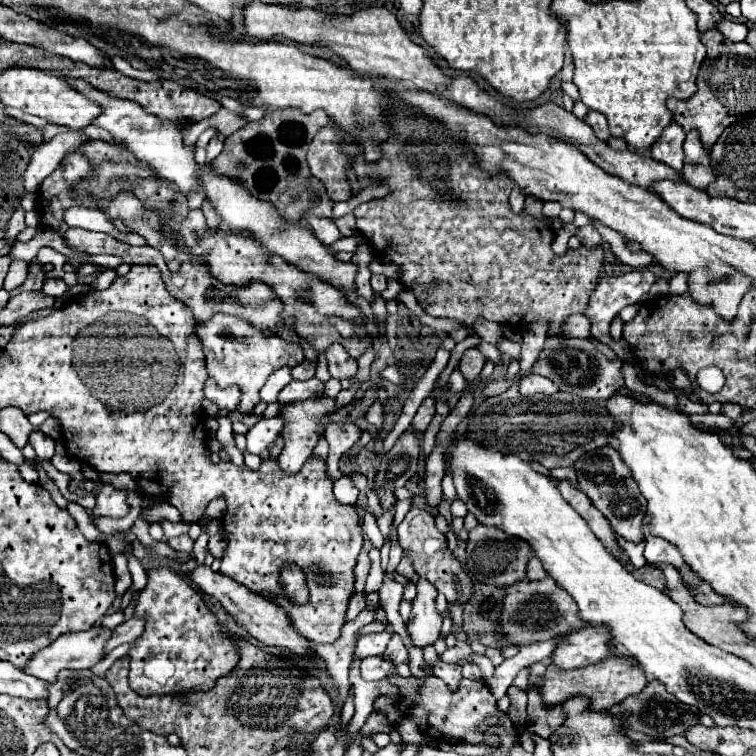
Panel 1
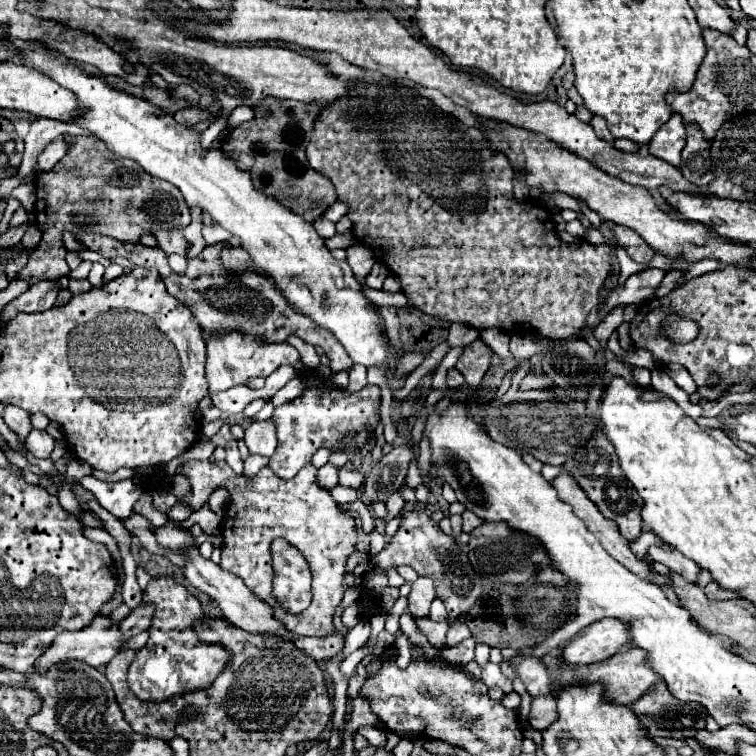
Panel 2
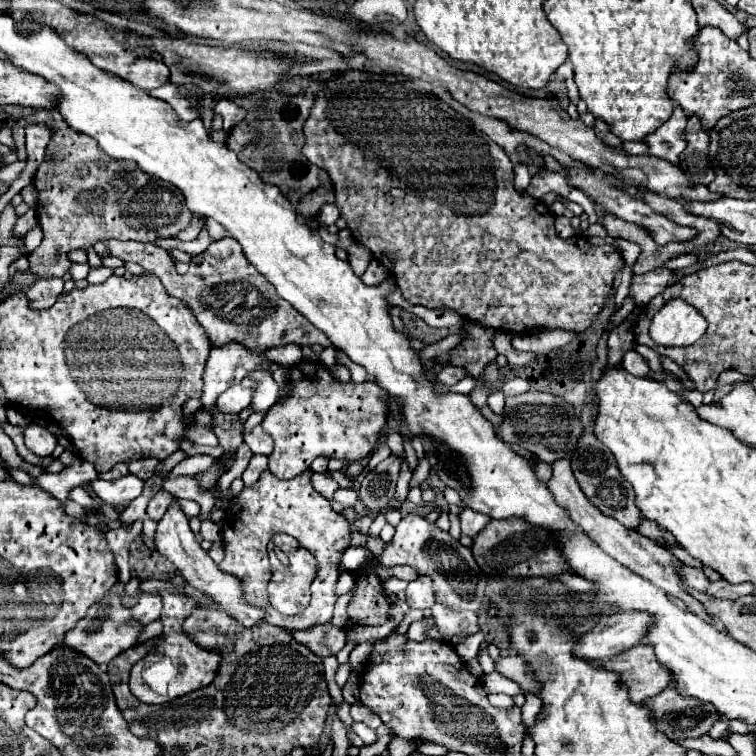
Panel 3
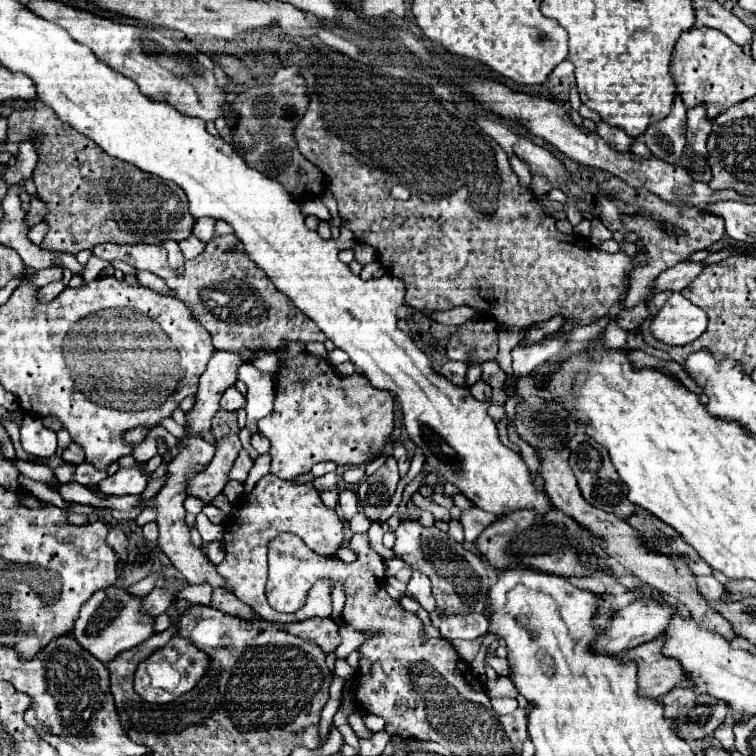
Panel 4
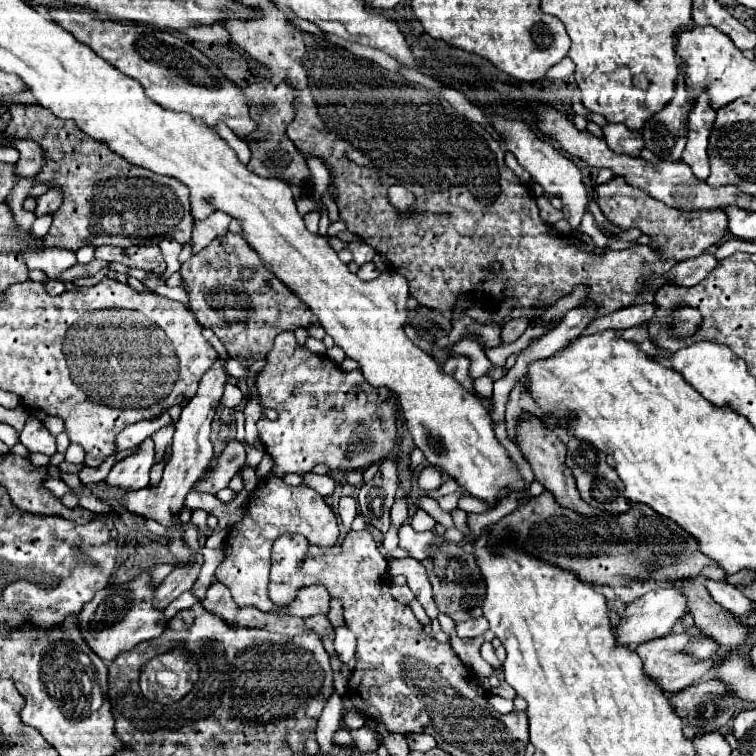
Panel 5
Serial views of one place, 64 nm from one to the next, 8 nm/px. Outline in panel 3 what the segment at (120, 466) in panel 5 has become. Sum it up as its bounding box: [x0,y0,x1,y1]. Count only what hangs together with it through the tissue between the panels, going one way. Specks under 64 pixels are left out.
[92,474,144,506]

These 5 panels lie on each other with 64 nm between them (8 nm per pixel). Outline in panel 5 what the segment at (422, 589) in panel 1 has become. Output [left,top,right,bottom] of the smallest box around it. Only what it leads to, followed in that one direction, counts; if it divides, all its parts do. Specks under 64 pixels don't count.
[390,558,438,620]

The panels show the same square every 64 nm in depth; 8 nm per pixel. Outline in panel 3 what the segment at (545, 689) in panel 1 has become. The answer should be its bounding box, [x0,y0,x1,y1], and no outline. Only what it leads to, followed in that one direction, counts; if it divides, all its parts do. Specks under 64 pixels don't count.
[602,644,672,702]

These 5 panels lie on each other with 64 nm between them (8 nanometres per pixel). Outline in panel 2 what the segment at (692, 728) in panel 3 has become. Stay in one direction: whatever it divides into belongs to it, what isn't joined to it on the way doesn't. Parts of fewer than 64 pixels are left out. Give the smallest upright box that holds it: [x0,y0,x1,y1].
[632,682,708,738]

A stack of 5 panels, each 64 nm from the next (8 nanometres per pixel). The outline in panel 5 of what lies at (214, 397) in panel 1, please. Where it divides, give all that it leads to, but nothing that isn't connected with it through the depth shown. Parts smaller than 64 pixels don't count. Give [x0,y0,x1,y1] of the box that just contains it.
[222,384,242,408]

